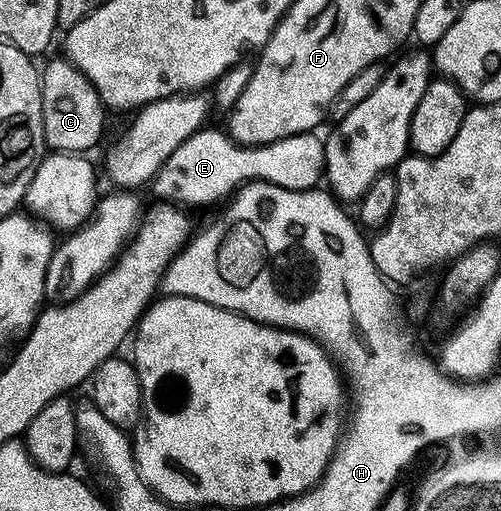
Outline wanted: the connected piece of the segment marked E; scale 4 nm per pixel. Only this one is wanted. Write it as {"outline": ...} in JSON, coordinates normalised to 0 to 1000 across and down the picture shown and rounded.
{"outline":[[[443,250],[437,252],[397,252],[329,313],[297,362],[319,395],[347,397],[357,405],[421,401],[443,386],[459,387],[495,358],[531,358],[571,370],[627,370],[647,352],[647,278],[637,268],[629,270],[627,258],[595,260],[535,284],[475,284]]]}

